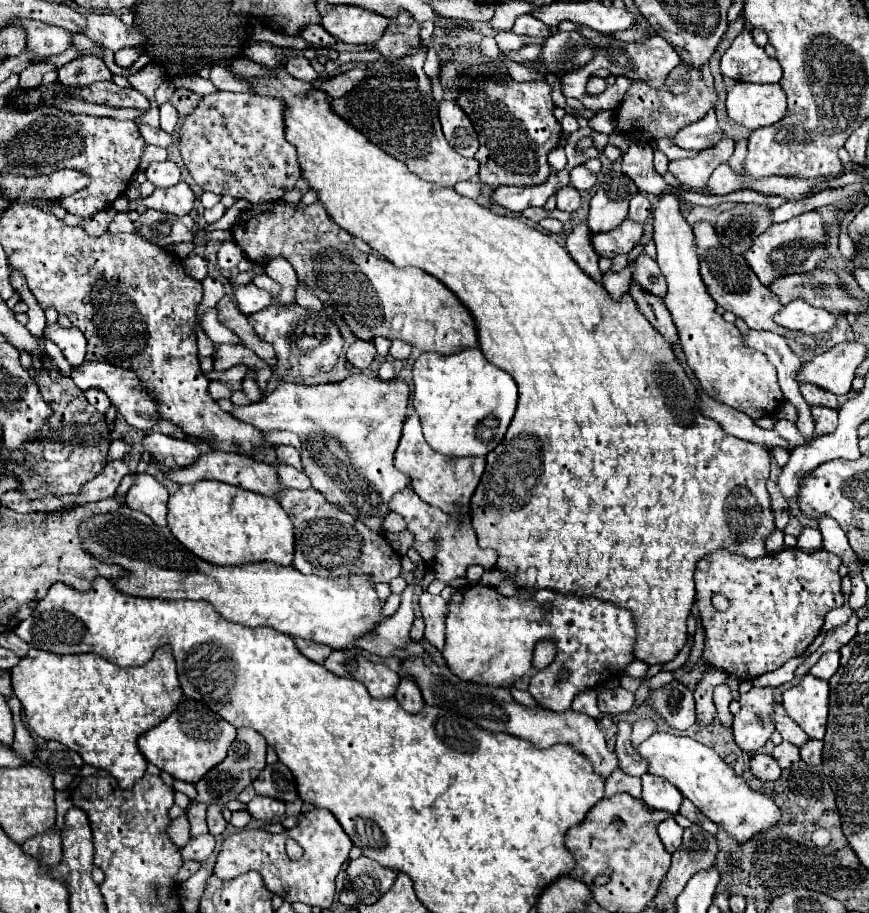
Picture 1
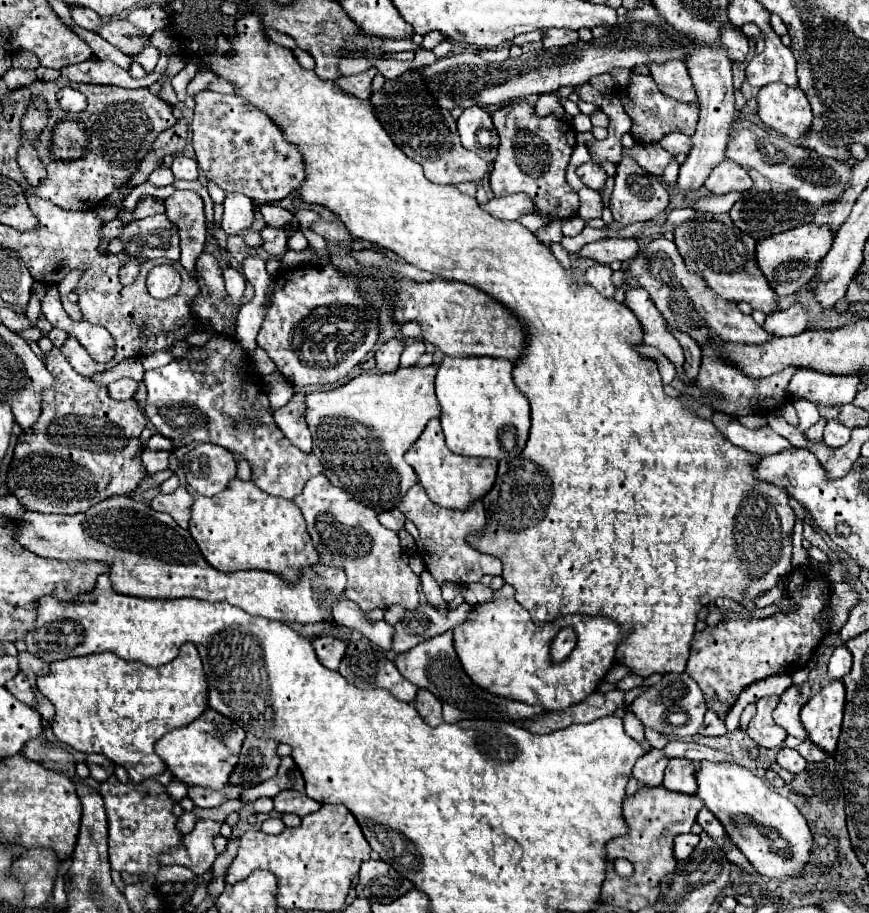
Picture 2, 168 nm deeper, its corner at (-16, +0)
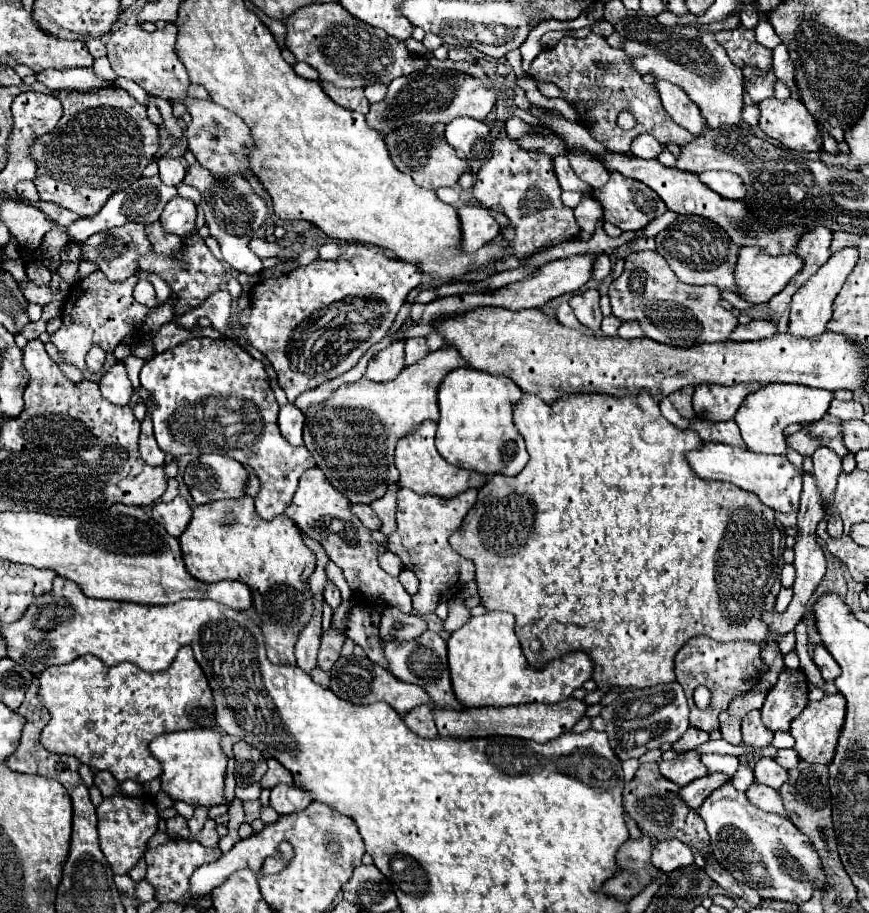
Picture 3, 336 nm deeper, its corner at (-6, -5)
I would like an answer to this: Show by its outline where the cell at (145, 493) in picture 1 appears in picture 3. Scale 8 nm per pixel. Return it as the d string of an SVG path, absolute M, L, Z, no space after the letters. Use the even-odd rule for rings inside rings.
M176 496L172 502L164 504L158 502L154 504L152 510L152 518L164 526L164 530L174 536L180 538L180 534L186 530L190 518L192 518L192 508L188 506L188 502L182 496Z

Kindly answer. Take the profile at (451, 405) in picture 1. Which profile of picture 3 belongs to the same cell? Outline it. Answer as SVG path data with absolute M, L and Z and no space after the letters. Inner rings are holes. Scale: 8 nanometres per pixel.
M458 368L452 370L438 390L440 420L436 432L438 452L454 466L470 468L480 474L516 476L528 462L524 438L512 422L514 404L522 390L506 376Z

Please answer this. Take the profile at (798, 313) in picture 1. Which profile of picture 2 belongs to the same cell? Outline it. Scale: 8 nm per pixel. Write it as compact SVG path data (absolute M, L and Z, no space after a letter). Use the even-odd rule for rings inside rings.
M792 305L786 311L778 311L770 317L766 317L764 329L774 335L800 335L806 331L806 307L804 305Z

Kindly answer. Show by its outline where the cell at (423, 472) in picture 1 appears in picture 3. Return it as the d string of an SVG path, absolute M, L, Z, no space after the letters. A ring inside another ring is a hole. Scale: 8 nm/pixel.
M424 422L422 426L418 426L418 430L414 430L412 434L406 434L406 438L402 438L402 442L398 442L398 446L396 446L396 468L400 472L398 484L402 488L410 488L418 494L434 494L434 496L442 496L442 498L452 498L470 488L482 488L486 484L486 476L472 472L472 470L458 468L458 466L446 462L438 454L436 446L434 446L434 432L436 432L436 424Z

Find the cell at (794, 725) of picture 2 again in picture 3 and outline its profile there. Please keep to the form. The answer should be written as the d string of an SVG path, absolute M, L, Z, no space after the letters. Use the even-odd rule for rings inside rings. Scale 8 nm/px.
M784 668L778 676L776 686L768 692L762 706L762 722L772 732L788 732L790 722L804 710L808 704L808 684L804 672Z

